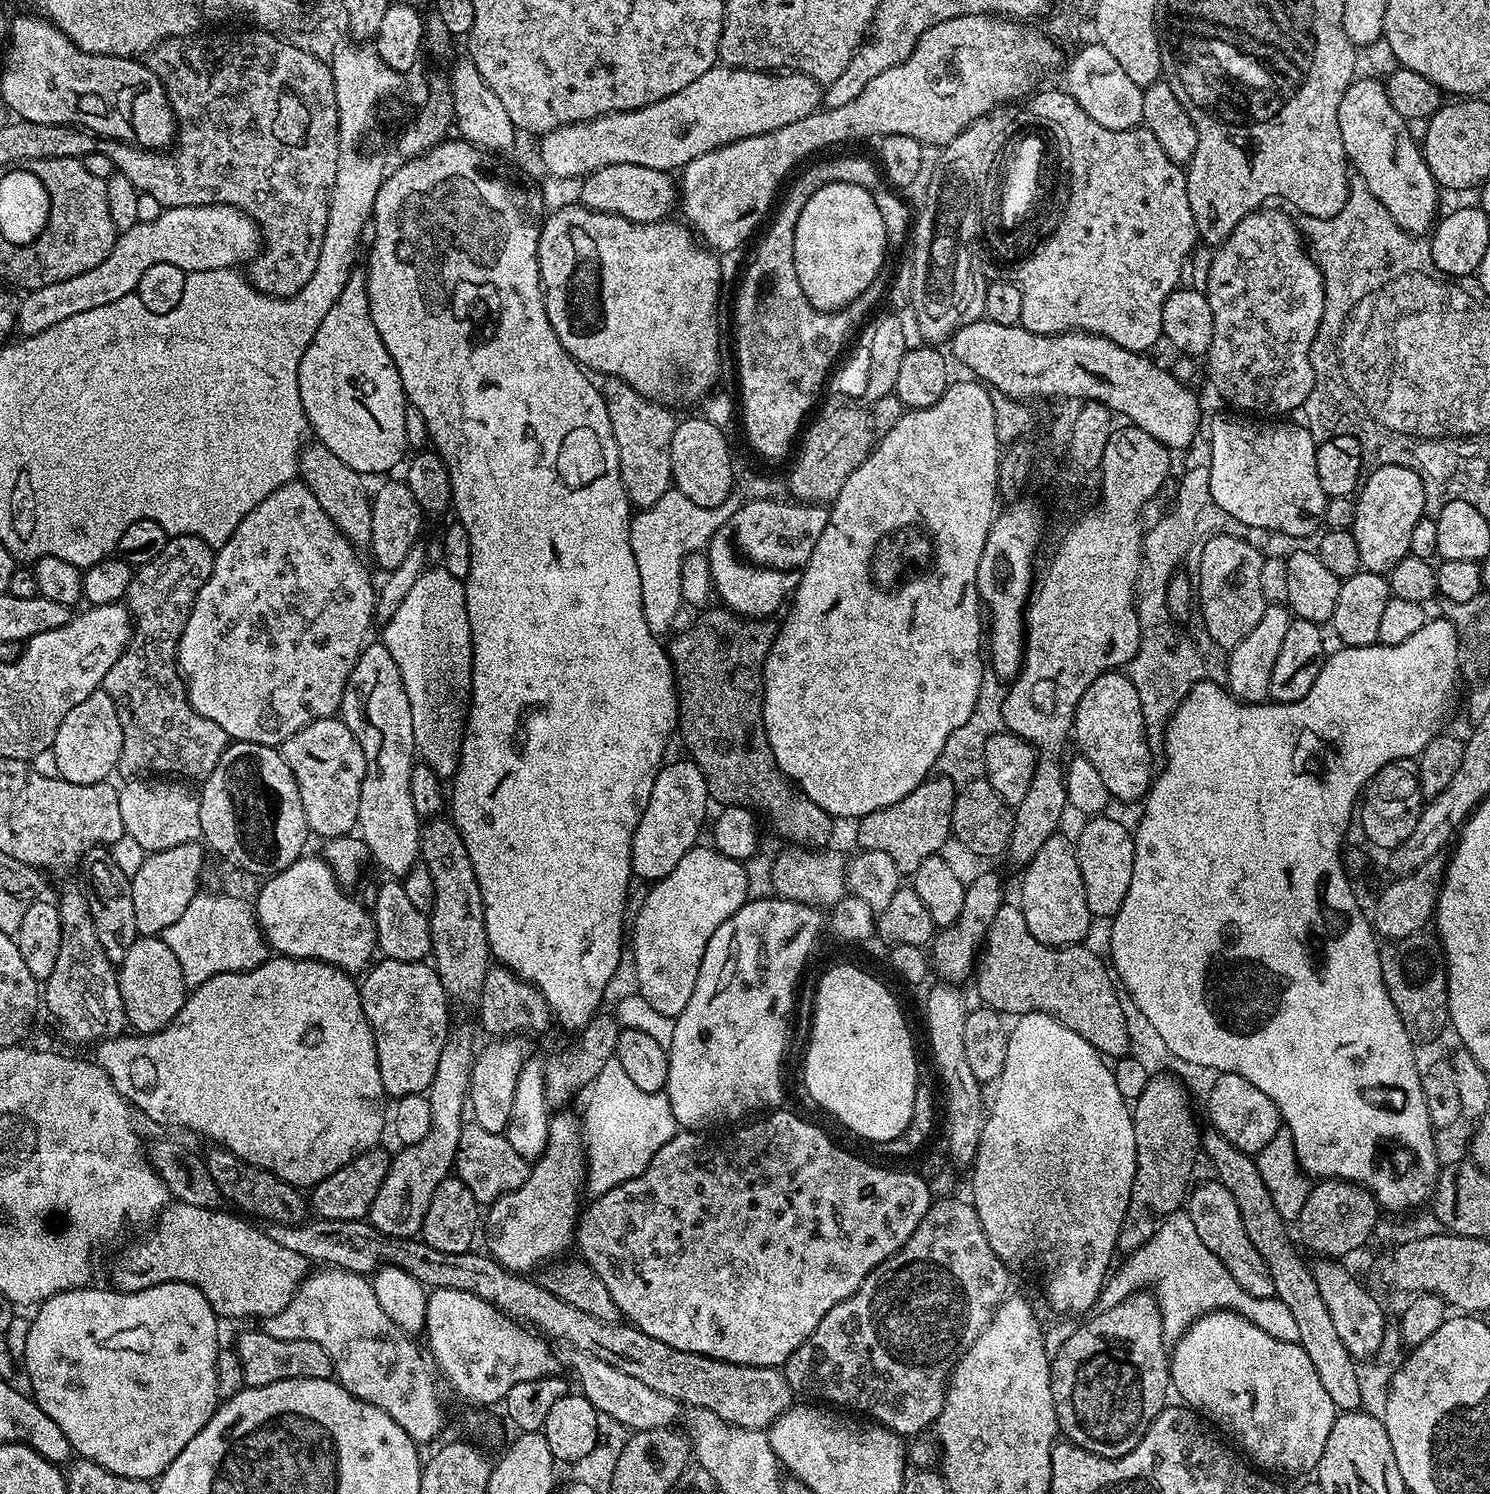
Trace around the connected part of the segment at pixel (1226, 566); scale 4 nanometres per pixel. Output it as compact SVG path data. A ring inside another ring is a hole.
M1211 535L1203 541L1198 576L1198 612L1204 619L1203 631L1213 645L1231 650L1238 646L1258 626L1266 601L1262 594L1262 566L1265 557L1261 549L1247 544L1240 536ZM1261 554L1261 556L1260 556Z

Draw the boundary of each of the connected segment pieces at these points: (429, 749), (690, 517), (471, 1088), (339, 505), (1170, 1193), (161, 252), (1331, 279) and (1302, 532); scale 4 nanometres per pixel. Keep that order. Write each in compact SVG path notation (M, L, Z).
M442 566L429 567L418 582L414 582L410 594L402 598L402 606L394 610L394 618L387 620L383 628L382 643L398 665L410 701L417 753L437 777L451 779L458 763L456 738L448 732L448 726L442 720L435 692L439 679L444 684L454 682L464 689L471 683L472 631L466 614L464 581L454 578L454 574Z
M676 487L669 488L654 506L637 511L628 529L634 562L638 562L638 578L642 578L642 602L650 630L663 634L676 620L684 604L682 598L682 562L691 552L707 549L714 534L732 516L733 505L725 502L717 508L698 506Z
M525 1035L501 1037L492 1041L481 1053L475 1055L468 1084L468 1106L473 1123L491 1133L503 1135L508 1124L508 1116L520 1068L533 1053Z
M308 442L301 447L298 476L314 494L314 498L318 498L318 506L322 506L333 526L357 549L367 549L370 542L372 506L370 492L364 489L365 477L350 470L350 466L342 462L342 458L330 454L330 450L326 450L326 446L319 442Z
M1149 1075L1146 1088L1131 1105L1134 1122L1134 1146L1136 1147L1136 1169L1134 1170L1134 1186L1130 1190L1130 1206L1126 1206L1126 1214L1122 1222L1122 1230L1118 1234L1117 1249L1127 1254L1138 1250L1158 1230L1158 1226L1172 1212L1181 1211L1190 1191L1188 1179L1192 1176L1192 1167L1196 1164L1196 1155L1202 1152L1202 1131L1196 1125L1196 1116L1192 1113L1192 1104L1188 1101L1188 1092L1180 1080L1172 1076Z
M207 204L206 206L178 206L165 208L160 217L153 221L142 221L130 230L117 235L114 246L94 270L86 270L82 274L74 274L74 278L62 278L62 282L50 282L50 286L31 289L24 301L19 301L16 314L16 328L21 337L42 334L42 330L50 330L65 318L74 318L74 314L83 314L85 310L95 310L98 306L110 306L110 302L118 302L118 298L126 298L135 293L138 282L150 266L158 262L167 262L170 266L178 266L184 273L205 272L206 270L222 270L247 265L256 259L262 251L260 228L242 210L232 204Z
M1359 178L1351 181L1344 209L1330 220L1315 221L1314 227L1316 233L1312 236L1311 247L1314 249L1314 259L1320 266L1320 273L1324 275L1324 297L1328 300L1344 300L1344 304L1352 304L1352 310L1364 305L1364 298L1378 294L1378 246L1382 250L1382 246L1386 244L1386 248L1390 250L1392 236L1405 236L1408 233L1398 226L1398 222L1394 222L1394 218L1390 218L1386 206L1382 206L1382 202L1378 202L1378 198L1370 194L1364 181Z
M1240 412L1216 415L1210 424L1209 490L1215 505L1231 519L1250 527L1304 539L1314 533L1327 513L1328 497L1318 481L1317 442L1308 428L1291 420L1265 420Z

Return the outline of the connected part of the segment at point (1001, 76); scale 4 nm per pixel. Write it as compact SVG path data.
M996 14L946 18L946 22L930 26L930 30L918 38L908 59L882 70L882 74L866 81L854 102L811 112L806 118L798 118L798 122L790 122L790 126L782 126L782 130L770 130L766 134L742 138L694 158L684 165L678 176L678 208L684 211L683 219L687 227L693 229L709 249L720 254L732 252L742 247L748 239L753 239L752 231L765 223L782 185L789 179L788 171L795 164L803 165L803 160L811 152L819 148L832 148L847 140L868 140L871 136L883 138L894 134L909 136L922 145L943 146L958 138L962 130L976 121L983 121L986 117L984 115L994 111L999 104L1016 100L1019 96L1027 97L1047 72L1061 67L1061 45L1051 35L1043 31L1040 33L1038 29L1019 24L1018 21L1016 18L1001 18Z

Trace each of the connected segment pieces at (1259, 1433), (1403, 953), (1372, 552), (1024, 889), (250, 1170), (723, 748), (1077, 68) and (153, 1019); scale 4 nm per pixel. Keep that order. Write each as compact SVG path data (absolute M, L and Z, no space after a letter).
M1217 1310L1196 1317L1180 1339L1175 1341L1173 1348L1176 1349L1170 1352L1170 1384L1175 1395L1177 1392L1187 1407L1219 1429L1225 1437L1233 1436L1240 1443L1239 1451L1257 1469L1268 1474L1311 1473L1315 1469L1322 1458L1322 1450L1326 1450L1326 1438L1330 1438L1338 1409L1330 1394L1326 1394L1318 1378L1318 1370L1314 1370L1299 1342L1270 1338L1266 1330L1258 1330L1258 1326L1246 1317L1236 1312Z
M1427 931L1415 932L1401 940L1387 941L1380 949L1380 965L1386 990L1390 994L1390 1002L1398 1010L1410 1038L1414 1042L1420 1040L1436 1040L1440 1031L1446 1028L1448 1018L1448 969L1444 966L1444 949L1435 935L1428 936Z
M1387 464L1381 468L1371 469L1359 487L1355 501L1356 513L1350 531L1354 542L1358 542L1361 569L1365 572L1387 574L1394 566L1398 566L1398 562L1402 562L1404 556L1409 555L1410 534L1414 530L1414 526L1418 526L1418 522L1425 515L1422 478L1412 468L1397 464Z
M1063 834L1046 838L1038 854L1023 869L1024 881L1020 884L1018 907L1024 911L1024 921L1038 938L1038 942L1055 948L1079 944L1092 928L1094 917L1086 906L1086 890L1082 886L1082 870L1078 866L1076 845Z
M212 1146L204 1156L204 1165L210 1170L210 1178L214 1178L214 1186L218 1186L221 1197L227 1203L229 1200L233 1204L229 1205L239 1210L245 1217L269 1224L302 1224L309 1219L309 1201L305 1193L304 1196L300 1193L303 1191L297 1185L288 1184L270 1170L259 1168L238 1158L229 1148Z
M715 606L716 608L709 607L707 610L701 611L700 616L696 620L696 625L693 628L688 628L685 632L680 632L672 640L672 645L667 645L666 651L668 657L672 660L672 675L676 678L676 698L678 701L678 731L684 739L684 747L687 755L695 761L696 765L702 774L704 775L704 781L708 787L708 795L713 801L717 800L717 805L720 806L735 806L737 808L751 808L765 812L766 815L772 819L772 828L775 831L775 835L779 837L781 841L786 842L786 834L806 834L806 830L810 826L808 818L814 814L806 814L806 808L814 808L809 803L808 799L803 796L803 793L797 792L793 785L790 783L787 776L785 776L783 770L776 765L776 759L772 753L772 748L768 744L768 736L764 732L764 714L762 711L762 697L764 695L764 663L768 657L768 651L770 646L774 642L776 633L778 631L777 625L768 618L745 618L737 616L735 612L729 612L727 608L723 606Z
M1091 42L1063 69L1063 87L1073 96L1082 109L1095 122L1104 126L1107 130L1121 132L1131 128L1141 127L1142 124L1142 98L1144 89L1139 88L1132 79L1123 72L1122 66L1110 55L1110 50L1099 42Z
M160 936L137 938L124 961L118 965L118 979L127 1023L131 1027L133 1024L137 1033L162 1030L178 1014L178 1010L182 1010L186 999L182 966L178 966L174 950L170 950Z

